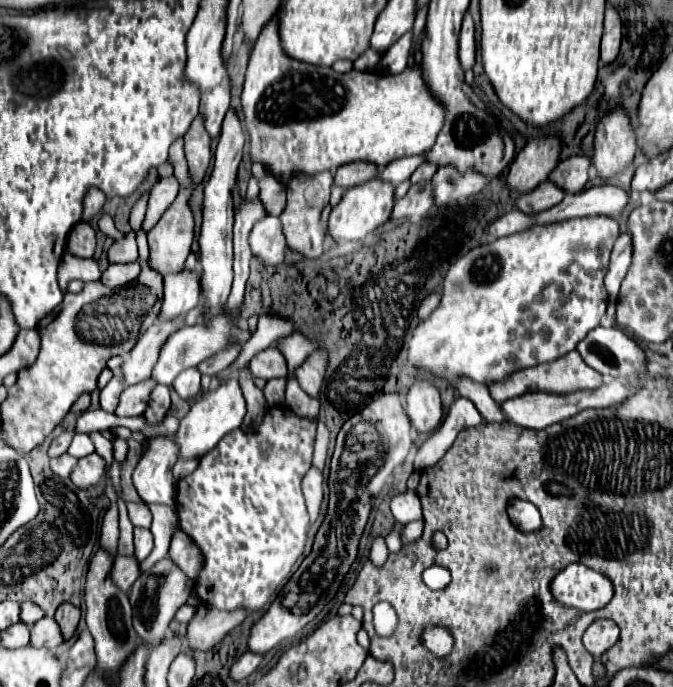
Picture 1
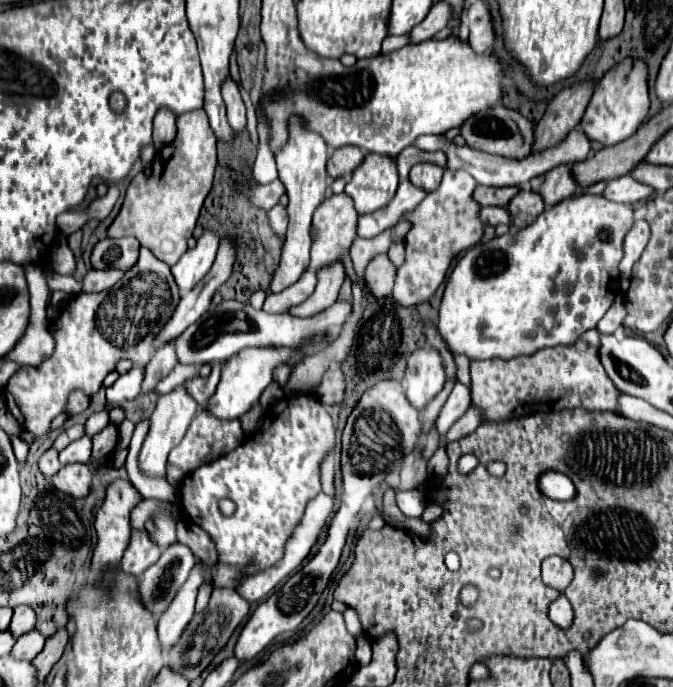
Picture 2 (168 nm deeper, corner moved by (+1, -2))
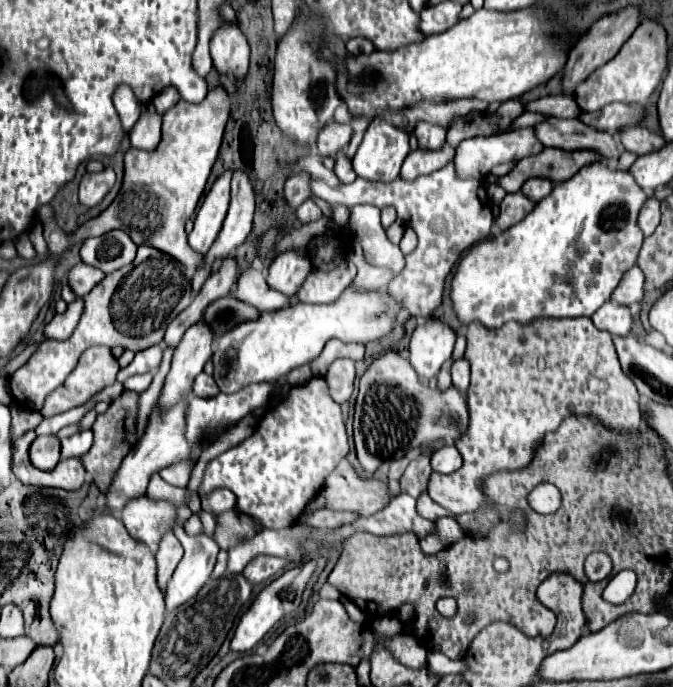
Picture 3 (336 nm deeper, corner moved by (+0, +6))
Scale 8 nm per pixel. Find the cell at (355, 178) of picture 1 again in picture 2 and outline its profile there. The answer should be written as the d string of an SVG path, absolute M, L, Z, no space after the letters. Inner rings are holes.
M345 146L339 150L333 150L329 162L327 162L327 172L331 178L341 178L347 174L353 174L355 168L359 168L365 160L365 154L357 150L355 146Z

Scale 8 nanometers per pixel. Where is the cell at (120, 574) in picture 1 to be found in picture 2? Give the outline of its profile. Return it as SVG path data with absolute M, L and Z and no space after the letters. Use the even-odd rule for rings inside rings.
M133 532L131 542L121 558L121 570L125 574L131 574L135 578L141 578L141 574L159 560L161 550L153 542L149 542L147 532Z

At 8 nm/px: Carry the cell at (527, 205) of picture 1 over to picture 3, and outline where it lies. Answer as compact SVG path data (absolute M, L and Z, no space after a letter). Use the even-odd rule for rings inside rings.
M522 192L506 194L506 198L500 202L500 214L496 218L496 226L500 230L506 230L514 226L518 220L522 220L532 208L534 208L534 202L524 198Z

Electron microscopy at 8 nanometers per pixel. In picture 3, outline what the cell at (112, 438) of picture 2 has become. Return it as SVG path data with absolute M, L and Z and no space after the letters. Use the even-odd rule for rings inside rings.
M124 390L112 404L110 408L100 414L92 426L94 432L94 444L92 448L84 454L82 464L86 468L86 472L92 474L94 484L98 486L98 490L102 492L102 496L106 496L106 490L110 488L110 482L114 480L114 474L118 472L118 466L122 464L122 458L134 448L138 436L136 436L136 418L138 418L138 392L132 390Z

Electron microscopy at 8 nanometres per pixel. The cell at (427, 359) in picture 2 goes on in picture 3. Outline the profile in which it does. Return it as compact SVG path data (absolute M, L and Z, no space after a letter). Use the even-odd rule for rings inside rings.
M430 318L426 324L416 326L410 340L410 364L420 378L430 380L438 374L440 366L452 356L456 332L440 318Z

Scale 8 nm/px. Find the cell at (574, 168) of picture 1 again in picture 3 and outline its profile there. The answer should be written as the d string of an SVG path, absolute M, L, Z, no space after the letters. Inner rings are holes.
M530 178L522 186L522 194L526 198L532 198L532 202L540 202L544 196L550 194L552 188L554 188L554 182L546 180L546 178Z

